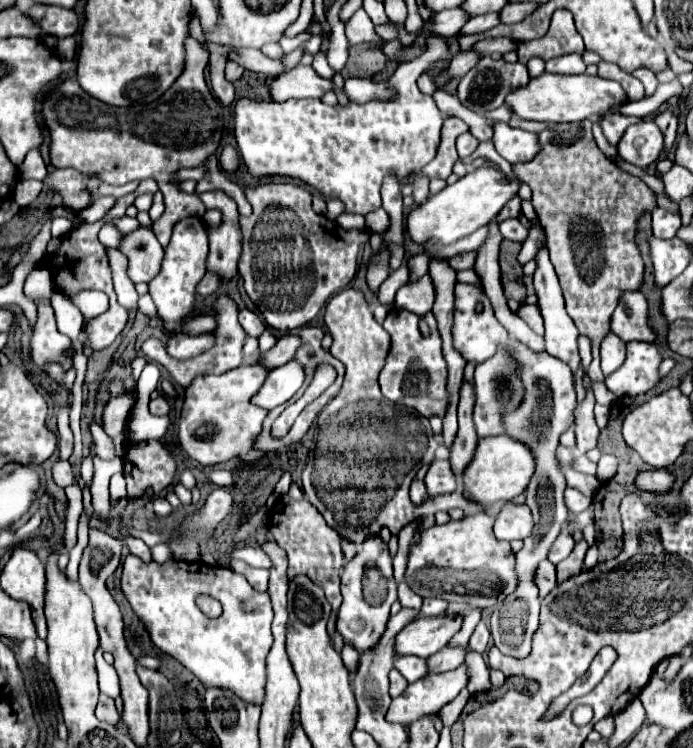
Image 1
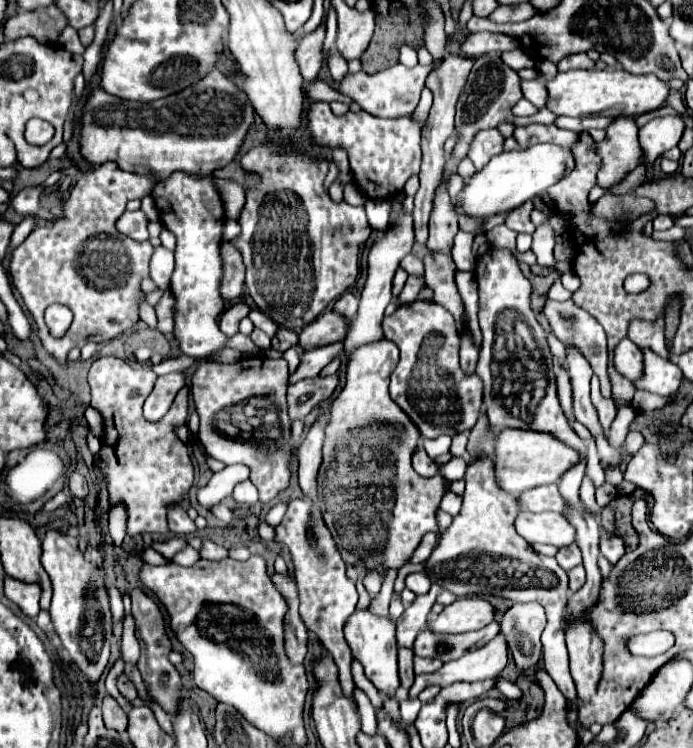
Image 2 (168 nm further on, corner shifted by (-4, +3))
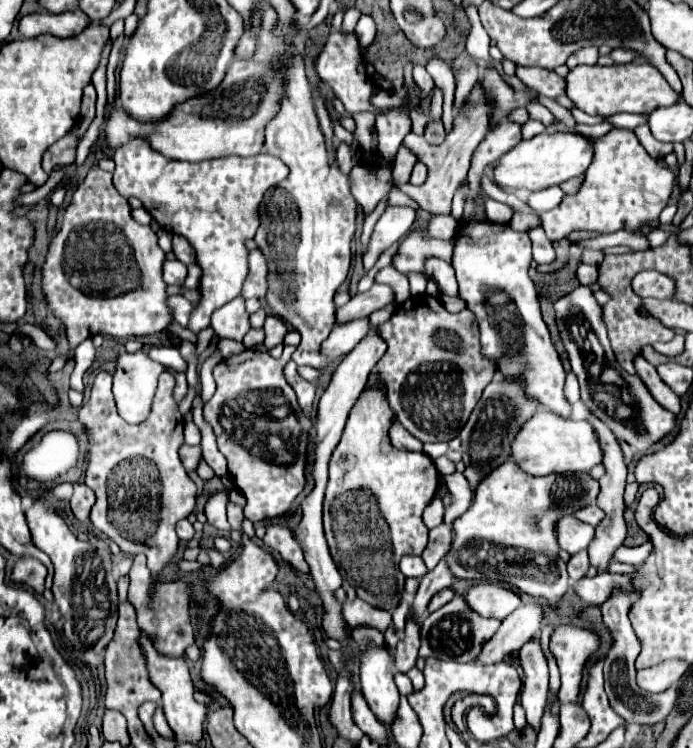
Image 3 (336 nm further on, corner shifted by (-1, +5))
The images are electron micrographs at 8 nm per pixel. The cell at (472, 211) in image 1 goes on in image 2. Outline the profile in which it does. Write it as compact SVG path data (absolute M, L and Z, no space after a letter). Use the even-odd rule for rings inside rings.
M541 143L523 151L503 151L465 183L457 197L457 205L473 217L489 217L501 211L511 211L521 207L525 201L543 195L551 185L571 173L571 169L575 169L575 157L569 147Z

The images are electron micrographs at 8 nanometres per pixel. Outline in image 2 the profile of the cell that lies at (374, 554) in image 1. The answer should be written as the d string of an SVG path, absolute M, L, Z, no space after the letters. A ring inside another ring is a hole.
M367 609L355 611L345 623L345 639L353 651L353 657L363 665L365 677L377 687L377 691L387 697L395 697L395 691L399 687L395 623L389 617L373 617Z

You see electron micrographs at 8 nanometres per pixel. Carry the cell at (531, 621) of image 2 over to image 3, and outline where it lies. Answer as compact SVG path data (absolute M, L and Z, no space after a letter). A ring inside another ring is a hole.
M536 635L520 647L518 663L524 675L522 707L526 711L528 723L538 731L540 717L546 705L546 693L548 693L548 665L546 665L546 659Z

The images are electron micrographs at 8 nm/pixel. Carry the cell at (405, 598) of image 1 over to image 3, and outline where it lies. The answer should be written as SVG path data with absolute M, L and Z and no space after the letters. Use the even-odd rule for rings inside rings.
M404 557L400 561L400 571L404 573L404 577L420 579L428 569L426 569L426 565L424 565L424 561L420 557Z

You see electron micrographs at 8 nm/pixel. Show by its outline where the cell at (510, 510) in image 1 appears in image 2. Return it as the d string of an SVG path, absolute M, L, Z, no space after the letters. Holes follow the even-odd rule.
M519 513L515 529L531 543L547 543L555 547L567 547L575 543L575 527L559 513Z

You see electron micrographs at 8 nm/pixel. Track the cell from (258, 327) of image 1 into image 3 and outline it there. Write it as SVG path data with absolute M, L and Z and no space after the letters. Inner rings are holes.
M268 315L266 321L264 321L264 331L266 331L266 339L264 339L264 345L266 349L270 351L272 347L276 347L278 343L282 343L284 335L286 335L286 325L280 317L274 317L274 315Z

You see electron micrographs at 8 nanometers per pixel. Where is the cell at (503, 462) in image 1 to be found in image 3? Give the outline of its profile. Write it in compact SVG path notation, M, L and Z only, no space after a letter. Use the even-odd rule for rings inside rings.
M538 409L532 419L528 419L512 441L510 457L520 465L522 471L530 475L550 475L550 473L578 473L590 471L600 463L602 451L600 443L586 421L570 421L552 415L550 411Z

